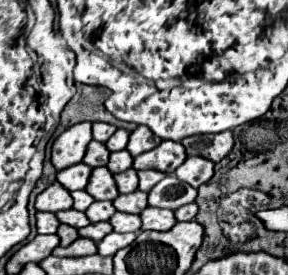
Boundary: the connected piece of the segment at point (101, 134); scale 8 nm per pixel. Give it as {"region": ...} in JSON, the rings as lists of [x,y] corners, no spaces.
{"region":[[[106,122],[92,124],[92,134],[94,134],[94,140],[98,140],[98,142],[106,142],[114,132],[116,132],[116,126],[110,126]]]}

